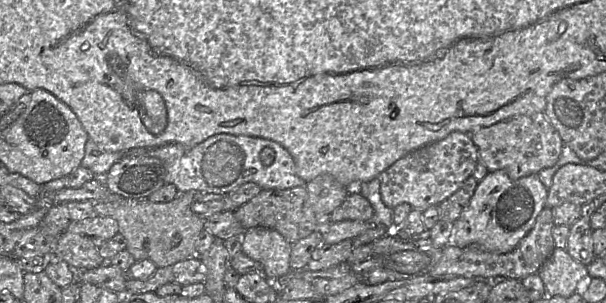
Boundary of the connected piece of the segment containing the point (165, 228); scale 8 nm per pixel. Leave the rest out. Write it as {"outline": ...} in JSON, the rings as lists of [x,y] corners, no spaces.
{"outline":[[[190,191],[190,192],[185,192],[185,193],[179,192],[179,195],[173,201],[170,201],[167,203],[154,203],[147,199],[124,198],[120,195],[111,193],[104,200],[96,201],[94,203],[94,212],[95,212],[95,215],[112,217],[113,219],[115,219],[118,222],[119,233],[122,234],[127,241],[126,250],[129,251],[129,253],[134,257],[134,259],[136,261],[141,261],[141,260],[147,259],[147,260],[152,261],[157,266],[157,268],[163,268],[163,267],[178,263],[180,261],[184,261],[184,260],[194,257],[196,255],[196,243],[197,243],[200,233],[204,230],[204,220],[205,219],[198,217],[191,210],[191,204],[193,202],[193,197],[195,195],[194,192],[199,192],[199,191]]]}

